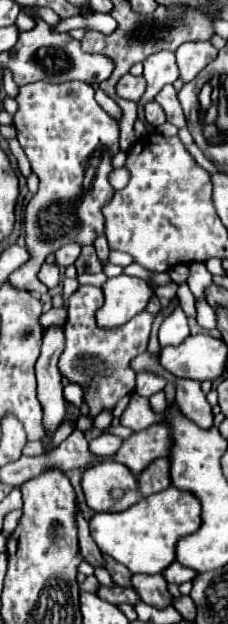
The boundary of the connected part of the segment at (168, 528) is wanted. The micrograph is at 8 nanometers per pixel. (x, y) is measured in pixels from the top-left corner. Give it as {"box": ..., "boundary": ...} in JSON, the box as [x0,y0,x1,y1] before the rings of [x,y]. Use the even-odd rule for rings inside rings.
{"box":[90,485,200,573],"boundary":[[[174,485],[144,497],[120,513],[96,513],[90,521],[90,533],[102,553],[126,565],[132,573],[162,573],[176,561],[176,543],[180,537],[192,535],[200,529],[200,499],[190,491],[180,491]]]}

